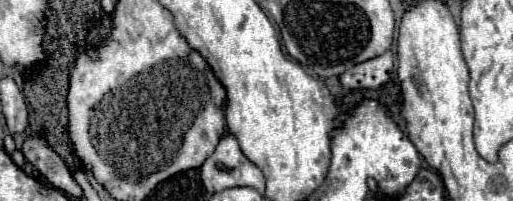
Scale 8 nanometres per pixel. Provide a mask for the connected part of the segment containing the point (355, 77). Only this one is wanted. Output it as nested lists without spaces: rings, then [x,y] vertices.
[[[391,52],[381,54],[379,58],[371,58],[367,62],[361,62],[359,66],[353,66],[351,70],[345,70],[339,76],[339,82],[345,90],[361,90],[361,88],[381,88],[387,84],[393,70],[393,58]]]

